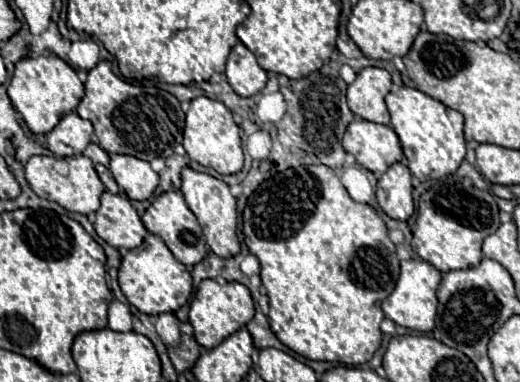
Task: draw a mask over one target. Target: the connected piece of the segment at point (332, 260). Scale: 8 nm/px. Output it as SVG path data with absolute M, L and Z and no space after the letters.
M328 166L290 168L260 184L242 214L242 234L248 250L260 260L262 284L270 298L270 328L278 340L308 360L360 366L372 360L382 344L380 302L392 294L400 276L396 248L378 212L354 202L340 178Z

